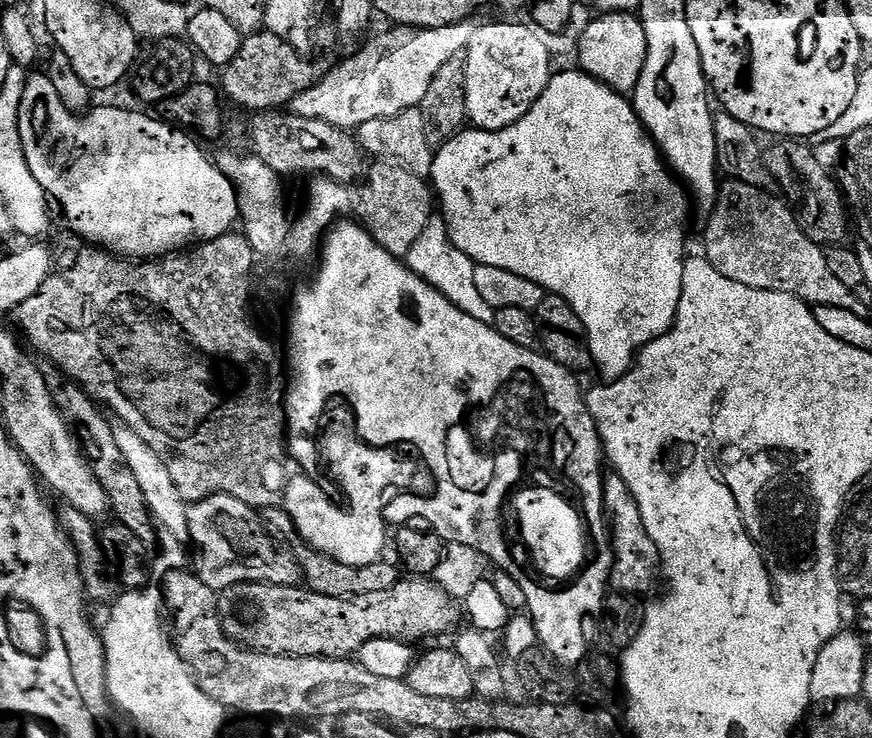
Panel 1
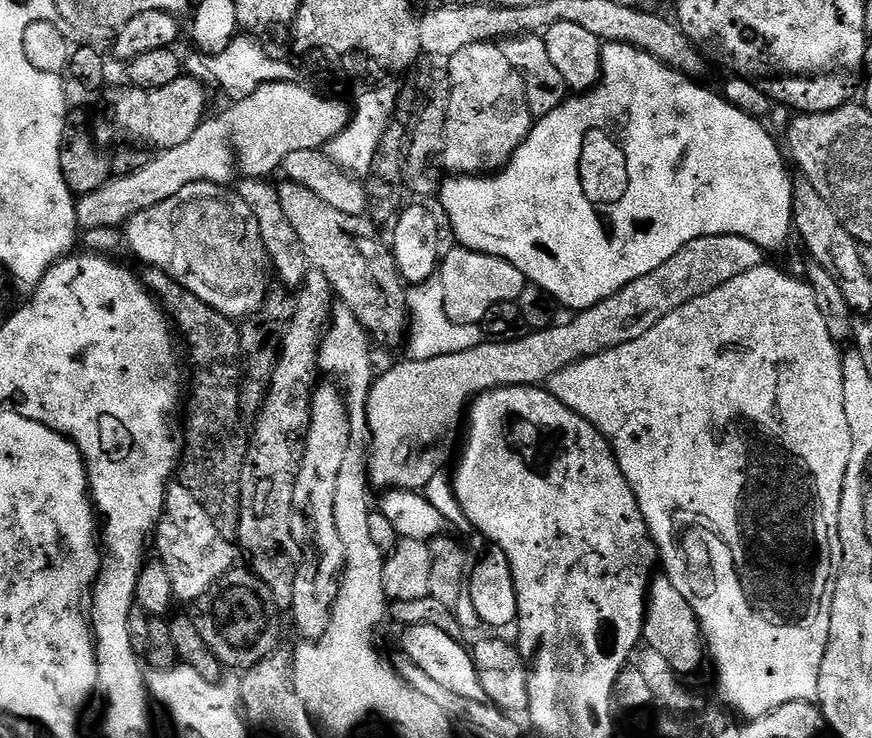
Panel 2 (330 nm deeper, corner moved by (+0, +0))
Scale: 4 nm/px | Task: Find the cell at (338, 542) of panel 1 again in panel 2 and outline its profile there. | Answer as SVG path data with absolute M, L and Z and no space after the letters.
M707 236L706 238L698 238L694 242L690 242L686 246L682 246L682 250L678 250L678 254L674 254L674 258L670 258L670 262L662 262L662 266L658 266L658 270L650 270L650 274L642 274L642 278L638 278L634 282L630 282L626 286L622 286L622 290L615 292L610 298L606 298L602 302L598 302L594 306L577 311L576 316L569 324L557 322L550 328L541 328L539 330L529 331L527 336L518 338L514 342L506 342L505 340L488 340L482 342L478 346L474 346L470 350L462 350L458 354L442 354L438 358L426 358L425 360L414 360L404 358L401 364L396 364L393 368L388 368L384 373L377 375L372 382L372 389L368 395L368 405L366 406L366 414L368 415L368 426L372 441L368 445L368 478L373 489L404 489L406 491L415 492L422 490L426 486L426 482L430 482L430 478L434 478L434 474L438 474L442 470L444 459L448 456L448 439L456 432L456 427L461 427L462 421L465 419L466 413L473 400L482 392L491 392L494 388L519 388L521 386L540 386L551 380L554 374L558 374L566 366L577 364L580 360L585 360L591 356L602 354L611 348L622 346L626 342L634 342L634 338L642 338L642 334L646 334L646 330L654 330L654 326L658 326L658 322L662 322L662 318L666 318L666 314L674 314L674 310L678 310L682 306L686 306L686 302L690 302L694 298L698 298L702 294L706 294L710 290L714 290L718 286L722 286L726 282L730 282L734 278L738 278L738 274L746 274L750 270L761 267L765 263L766 253L763 248L759 248L754 242L750 242L750 238L738 238L737 236Z

